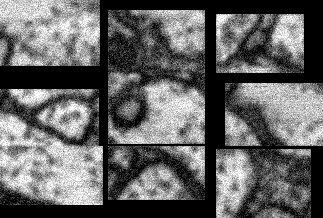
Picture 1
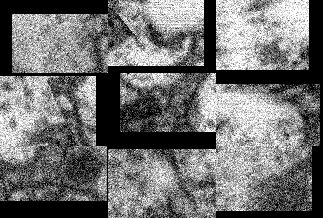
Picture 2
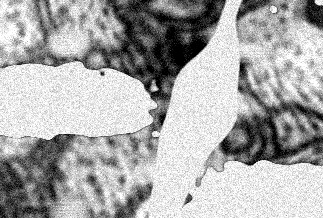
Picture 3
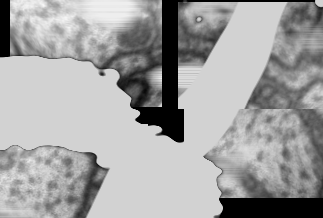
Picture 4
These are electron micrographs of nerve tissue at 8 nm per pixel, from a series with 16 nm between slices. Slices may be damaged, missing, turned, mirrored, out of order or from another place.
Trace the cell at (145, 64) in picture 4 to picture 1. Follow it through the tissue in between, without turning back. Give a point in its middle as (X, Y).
(112, 80)

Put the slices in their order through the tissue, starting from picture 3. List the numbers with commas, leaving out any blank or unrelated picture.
3, 2, 4, 1

